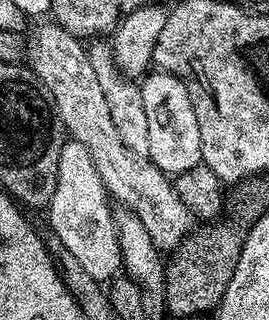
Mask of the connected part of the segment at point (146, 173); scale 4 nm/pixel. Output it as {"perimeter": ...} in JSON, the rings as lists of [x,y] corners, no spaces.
{"perimeter":[[[56,22],[48,23],[34,30],[33,57],[27,60],[27,64],[45,83],[45,89],[57,108],[57,116],[65,123],[66,133],[87,146],[103,178],[105,191],[118,205],[121,203],[122,209],[133,212],[135,218],[143,222],[147,234],[151,234],[151,242],[155,242],[165,254],[169,254],[172,248],[173,251],[180,249],[195,220],[189,207],[179,198],[174,181],[160,172],[152,160],[135,157],[127,146],[123,146],[119,130],[115,130],[115,122],[111,122],[111,110],[107,110],[107,98],[99,87],[99,78],[95,78],[95,70],[91,70],[86,45]]]}

